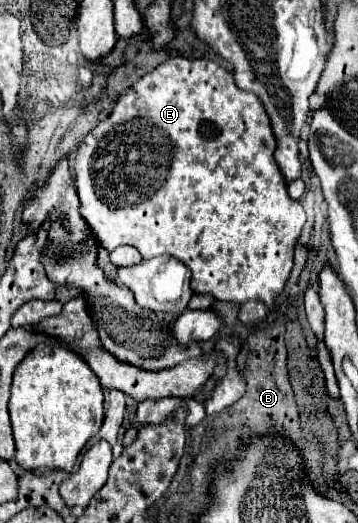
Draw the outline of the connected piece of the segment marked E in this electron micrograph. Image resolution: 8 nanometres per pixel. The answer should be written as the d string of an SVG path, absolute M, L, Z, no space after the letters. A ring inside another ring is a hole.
M182 56L168 58L164 64L144 74L134 86L130 86L114 104L108 118L104 118L94 130L90 130L80 142L80 148L74 156L74 172L76 172L76 188L80 196L80 214L90 226L94 238L102 248L112 252L120 244L130 244L138 248L144 260L150 260L160 254L168 254L184 262L192 270L192 290L196 294L210 294L220 302L244 304L248 300L262 300L272 304L274 298L282 292L292 264L294 264L294 248L300 240L302 226L306 222L306 212L298 200L292 200L286 190L284 178L280 178L280 170L274 160L276 140L268 122L268 114L264 106L258 102L256 94L240 90L234 82L234 76L218 66L212 60L188 60Z

